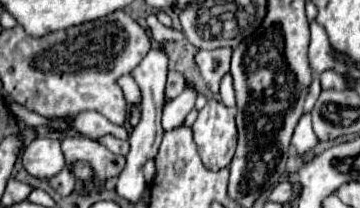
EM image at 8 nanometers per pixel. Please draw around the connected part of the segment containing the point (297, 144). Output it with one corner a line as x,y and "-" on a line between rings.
304,115
296,129
294,129
294,135
292,135
292,147
296,149
298,155
304,155
306,151
312,151
314,147
318,145
318,139
312,131
312,121
310,121
310,115

